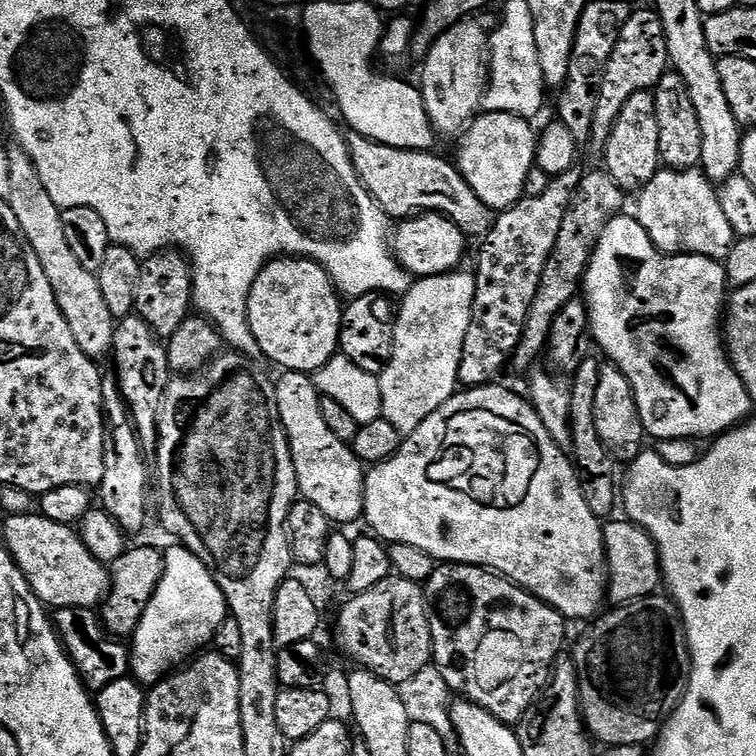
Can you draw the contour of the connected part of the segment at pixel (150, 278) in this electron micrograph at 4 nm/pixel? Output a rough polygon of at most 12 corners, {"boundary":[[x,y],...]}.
{"boundary":[[166,248],[141,263],[135,315],[167,338],[193,311],[192,265]]}

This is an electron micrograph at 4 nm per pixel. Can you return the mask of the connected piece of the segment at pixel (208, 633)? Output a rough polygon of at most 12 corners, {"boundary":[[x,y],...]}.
{"boundary":[[188,548],[164,573],[130,640],[144,686],[207,649],[230,616]]}

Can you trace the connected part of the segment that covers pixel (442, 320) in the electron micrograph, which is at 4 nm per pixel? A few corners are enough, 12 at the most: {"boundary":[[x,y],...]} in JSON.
{"boundary":[[475,275],[399,301],[378,408],[402,434],[458,391]]}

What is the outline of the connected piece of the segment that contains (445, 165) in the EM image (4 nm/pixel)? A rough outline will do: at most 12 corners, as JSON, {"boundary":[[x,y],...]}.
{"boundary":[[349,131],[358,178],[393,221],[426,212],[469,238],[494,219],[451,159]]}

